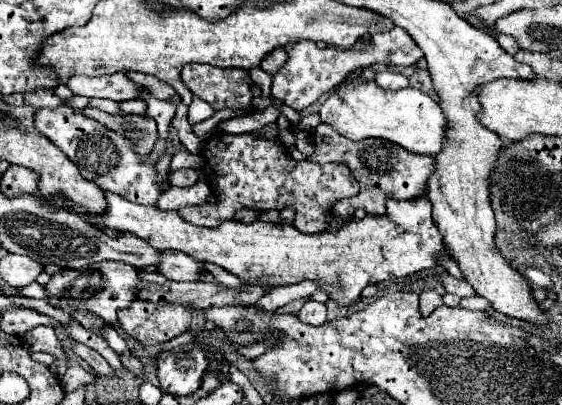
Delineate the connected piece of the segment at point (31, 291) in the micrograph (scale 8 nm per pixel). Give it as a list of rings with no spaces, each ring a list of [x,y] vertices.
[[[32,282],[32,284],[28,284],[26,288],[22,286],[22,288],[18,288],[18,292],[20,292],[22,296],[26,296],[26,298],[40,298],[40,300],[48,300],[48,296],[44,294],[44,288],[42,288],[38,282]]]

